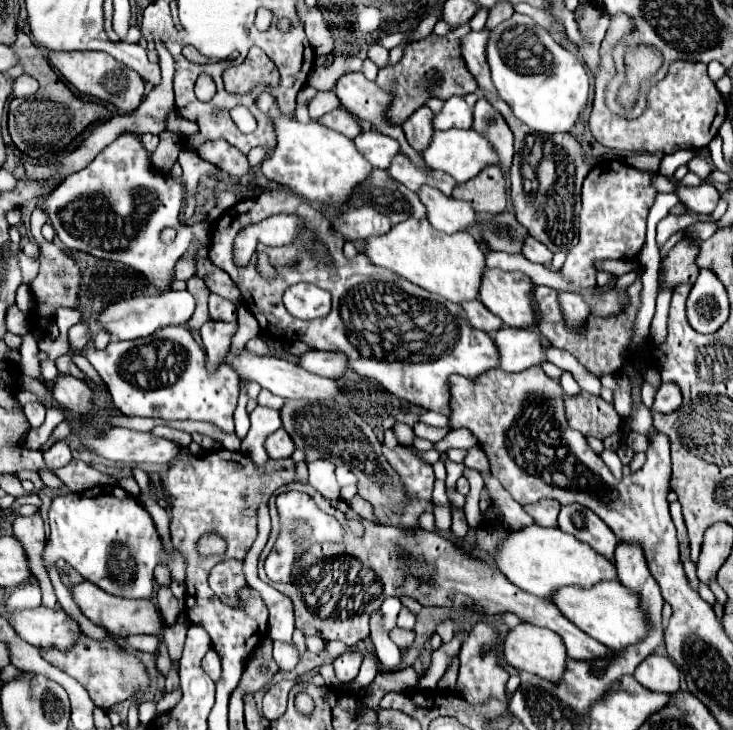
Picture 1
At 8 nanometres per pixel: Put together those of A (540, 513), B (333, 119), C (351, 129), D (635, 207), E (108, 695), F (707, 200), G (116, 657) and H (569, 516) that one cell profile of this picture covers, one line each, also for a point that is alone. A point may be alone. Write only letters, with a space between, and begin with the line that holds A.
A
B C
D
E G
F
H

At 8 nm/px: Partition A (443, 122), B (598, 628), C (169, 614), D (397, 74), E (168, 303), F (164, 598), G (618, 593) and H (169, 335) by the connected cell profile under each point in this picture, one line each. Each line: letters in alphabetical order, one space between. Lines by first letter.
A
B G
C F
D
E
H

